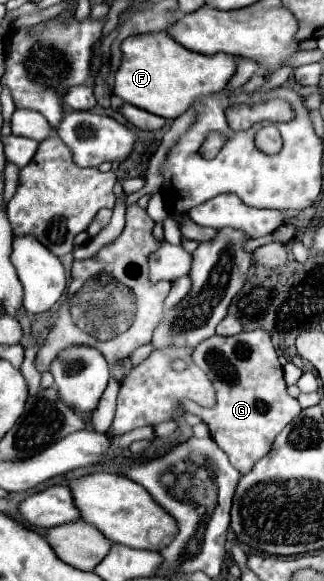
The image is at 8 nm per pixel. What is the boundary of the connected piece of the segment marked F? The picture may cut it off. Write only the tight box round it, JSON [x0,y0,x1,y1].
[113,32,235,120]

